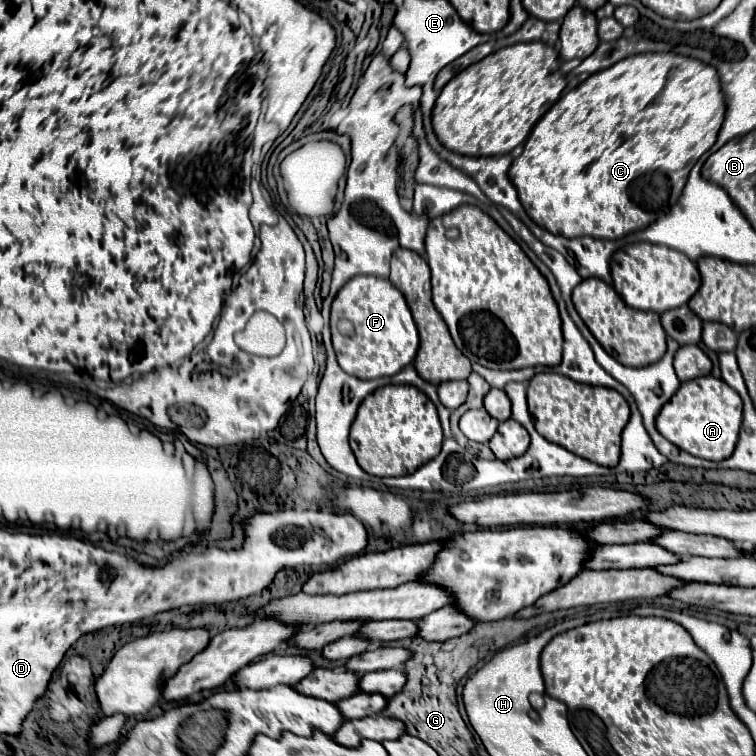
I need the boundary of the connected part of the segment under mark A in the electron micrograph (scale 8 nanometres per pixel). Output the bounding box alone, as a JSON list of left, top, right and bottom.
[655,376,743,462]

